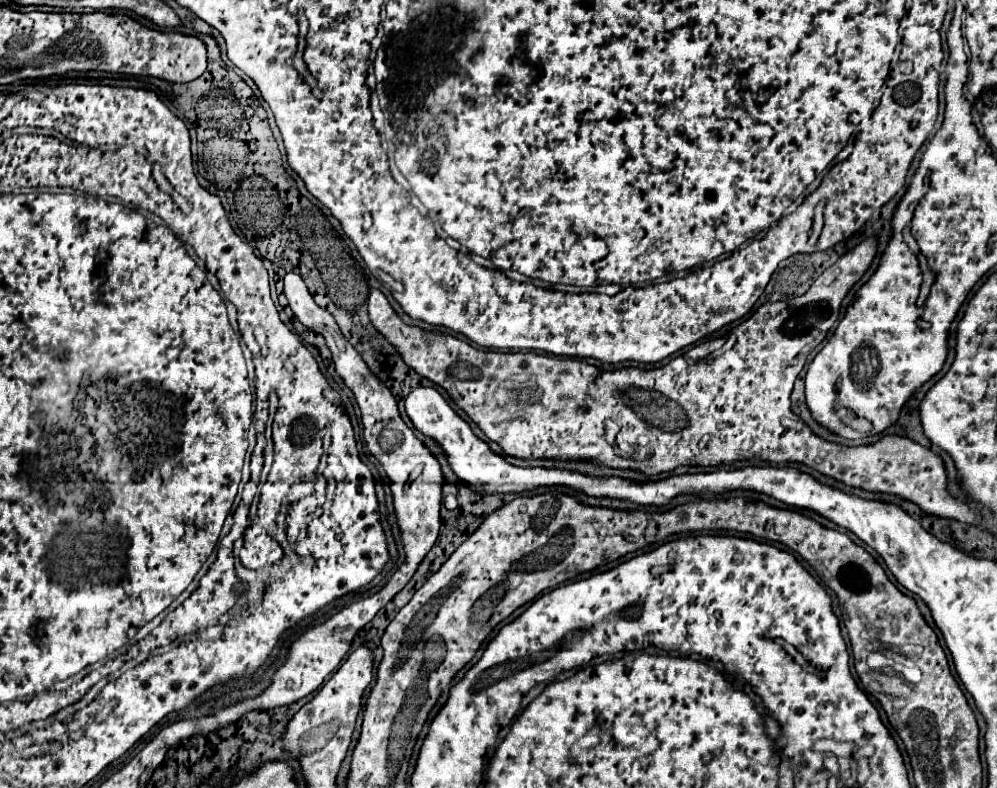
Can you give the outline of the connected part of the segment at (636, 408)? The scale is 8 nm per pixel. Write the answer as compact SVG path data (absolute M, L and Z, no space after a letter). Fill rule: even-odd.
M869 237L859 243L855 249L845 253L833 267L825 269L823 275L811 285L809 293L781 303L765 303L761 305L749 319L745 319L739 327L733 329L737 337L735 345L717 355L707 363L699 363L709 359L715 351L721 349L723 339L709 339L705 343L695 345L687 353L671 359L667 365L651 371L643 369L619 369L619 371L599 371L593 365L587 365L581 359L557 359L539 353L499 353L499 351L479 351L469 343L443 333L423 331L419 327L409 327L401 321L401 317L391 309L389 301L379 289L369 291L369 321L371 325L387 337L397 353L403 357L405 365L417 371L421 377L433 381L435 385L445 385L443 389L449 397L459 405L473 423L495 441L507 455L519 459L555 459L555 461L597 461L603 467L611 469L633 469L635 471L653 471L647 475L669 473L681 465L699 465L699 467L717 467L731 465L735 461L771 461L771 463L803 463L807 467L817 469L819 473L833 477L849 487L859 487L869 493L887 493L907 499L921 507L921 511L941 517L953 519L967 525L981 525L981 517L973 513L965 499L951 495L947 489L947 473L943 459L935 455L931 449L907 439L887 435L881 441L867 447L841 447L837 443L827 443L821 437L815 437L811 429L791 411L791 389L793 383L803 369L809 351L813 351L835 325L841 301L849 293L849 289L865 275L871 267L873 257L877 253L877 239ZM457 365L469 365L471 381L461 381L451 375ZM655 393L665 395L675 403L655 403L659 401ZM607 421L619 425L615 435L615 445L627 459L615 453L615 447L607 441Z

